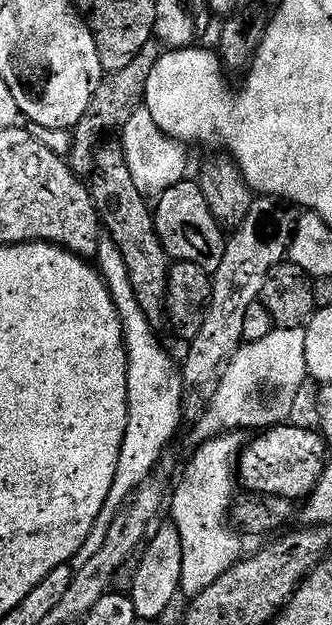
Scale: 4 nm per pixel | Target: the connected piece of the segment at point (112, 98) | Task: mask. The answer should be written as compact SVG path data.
M156 39L149 40L147 46L143 46L143 50L139 50L135 58L131 58L128 66L123 66L123 70L108 73L102 79L91 98L91 106L87 106L83 118L71 132L73 149L67 153L67 161L78 176L85 178L92 173L93 164L97 160L96 151L102 141L110 134L123 129L137 108L144 105L147 78L151 78L151 70L155 70L155 62L161 55L163 55L162 45Z

